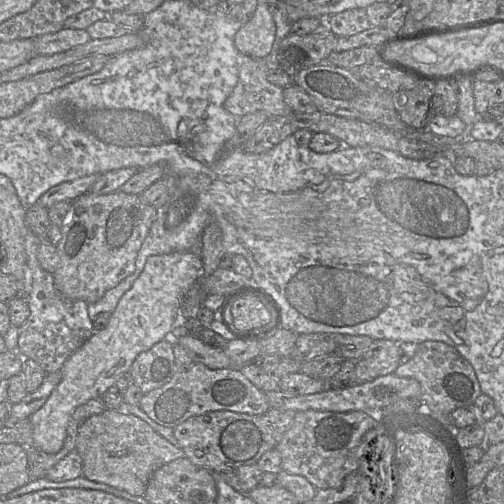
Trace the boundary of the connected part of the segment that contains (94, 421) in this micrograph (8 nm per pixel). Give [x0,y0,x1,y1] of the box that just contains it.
[76,409,185,496]

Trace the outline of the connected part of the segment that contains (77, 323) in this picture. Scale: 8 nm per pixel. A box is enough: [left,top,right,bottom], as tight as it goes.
[17,229,94,374]

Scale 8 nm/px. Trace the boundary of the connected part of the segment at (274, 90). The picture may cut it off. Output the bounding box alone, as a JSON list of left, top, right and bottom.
[224,52,293,117]

